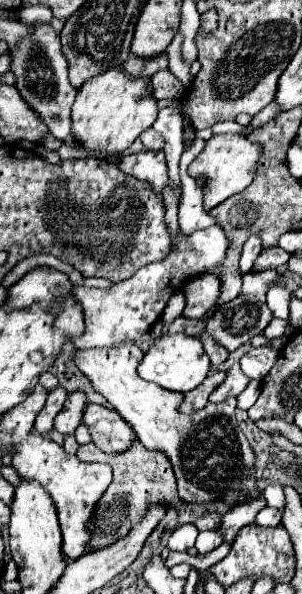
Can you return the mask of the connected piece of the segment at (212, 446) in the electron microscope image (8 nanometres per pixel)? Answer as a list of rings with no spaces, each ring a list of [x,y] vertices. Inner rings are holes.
[[[135,343],[119,347],[77,351],[77,367],[91,379],[93,387],[133,427],[147,449],[165,453],[177,477],[179,497],[187,503],[223,501],[229,491],[229,505],[243,505],[261,497],[259,479],[253,477],[255,453],[235,421],[235,399],[207,403],[203,409],[185,415],[179,411],[183,393],[161,389],[157,383],[139,379],[137,365],[145,355]]]

